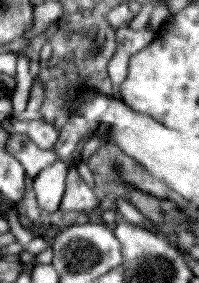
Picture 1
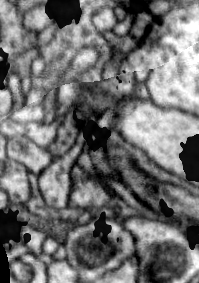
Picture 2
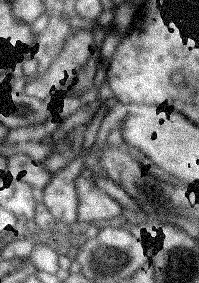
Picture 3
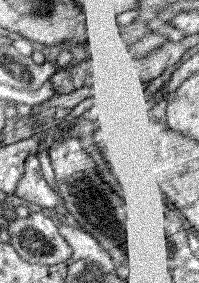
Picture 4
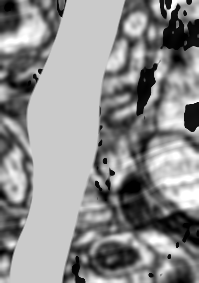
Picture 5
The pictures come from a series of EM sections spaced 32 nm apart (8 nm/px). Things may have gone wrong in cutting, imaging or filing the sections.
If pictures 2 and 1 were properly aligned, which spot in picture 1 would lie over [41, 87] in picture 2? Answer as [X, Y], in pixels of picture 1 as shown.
[47, 76]

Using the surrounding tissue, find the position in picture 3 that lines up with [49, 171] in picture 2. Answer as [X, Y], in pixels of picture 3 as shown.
[53, 187]

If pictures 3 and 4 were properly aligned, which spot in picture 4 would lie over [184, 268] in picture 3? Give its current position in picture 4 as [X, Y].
[92, 282]

